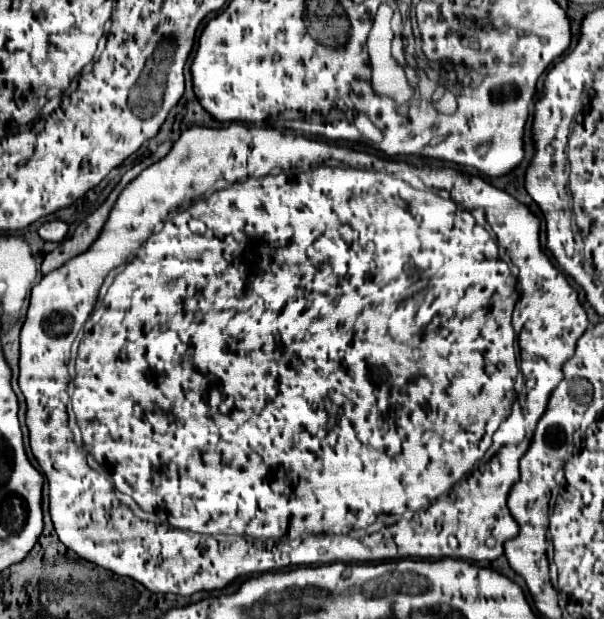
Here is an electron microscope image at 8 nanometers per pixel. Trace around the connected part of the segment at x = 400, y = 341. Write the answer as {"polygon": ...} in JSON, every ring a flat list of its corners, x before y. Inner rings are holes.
{"polygon":[[231,123,231,124,230,124,230,126,228,126,228,128,200,128,200,126,194,126,194,128,188,128,188,130,186,130,186,132,182,132,182,136,180,136,180,138,178,138,178,140,176,140,176,142,174,142,174,146,172,146,172,150,170,150,170,152,168,152,168,154,166,154,166,156,164,156,164,158,162,158,162,160,160,160,160,162,156,162,156,164,152,164,152,166,150,166,150,168,146,168,146,170,144,170,144,172,142,172,142,174,140,174,140,176,138,176,138,178,134,178,134,180,132,180,132,182,130,182,130,184,128,184,128,186,126,186,126,190,124,190,124,192,122,192,122,194,120,194,120,196,118,196,118,200,116,200,116,204,114,204,114,210,112,210,112,212,110,212,110,218,108,218,108,222,106,222,106,226,104,226,104,228,102,228,102,230,104,230,104,232,102,232,102,238,98,238,98,242,94,242,94,246,90,246,90,250,86,250,86,254,80,254,80,256,78,256,78,258,72,258,72,260,70,260,70,262,66,262,66,266,60,266,60,268,58,268,58,270,54,270,54,272,50,272,50,274,46,274,46,276,44,276,44,278,42,278,42,280,40,280,40,282,38,282,38,284,36,284,36,286,34,286,34,288,32,288,32,294,30,294,30,296,32,296,32,298,30,298,30,308,28,308,28,316,26,316,26,322,24,322,24,326,22,326,22,332,20,332,20,378,18,378,18,384,20,384,20,390,22,390,22,394,24,394,24,398,26,398,26,406,28,406,28,408,26,408,26,426,28,426,28,430,30,430,30,448,32,448,32,454,34,454,34,458,36,458,36,460,38,460,38,464,40,464,40,470,42,470,42,474,44,474,44,476,46,476,46,480,48,480,48,488,50,488,50,516,52,516,52,522,54,522,54,528,56,528,56,534,58,534,58,538,60,538,60,542,62,542,62,544,64,544,64,546,66,546,66,548,70,548,70,550,74,550,74,552,76,552,76,554,78,554,78,556,80,556,80,558,84,558,84,560,88,560,88,562,94,562,94,564,98,564,98,566,102,566,102,568,106,568,106,570,112,570,112,572,116,572,116,574,120,574,120,576,130,576,130,578,134,578,134,580,138,580,138,582,140,582,140,584,144,584,144,586,146,586,146,588,148,588,148,590,150,590,150,592,162,592,162,594,168,594,168,592,172,592,172,594,182,594,182,596,190,596,190,594,194,594,194,592,214,592,214,590,224,590,224,588,226,588,226,586,230,586,230,584,232,584,232,582,234,582,234,580,236,580,236,578,240,578,240,576,252,576,252,574,264,574,264,572,272,572,272,570,280,570,280,568,286,568,286,566,308,566,308,564,328,564,328,562,352,562,352,560,354,560,354,562,384,562,384,560,398,560,398,558,434,558,434,560,438,560,438,558,462,558,462,560,470,560,470,562,484,562,484,560,488,560,488,562,492,562,492,560,496,560,496,558,498,558,498,556,502,556,502,552,504,552,504,548,502,548,502,546,504,546,504,542,506,542,506,538,512,538,512,536,516,536,516,534,518,534,518,524,516,524,516,522,514,522,514,520,512,520,512,516,510,516,510,512,508,512,508,506,506,506,506,498,508,498,508,492,510,492,510,490,512,490,512,484,516,484,516,482,518,482,518,478,520,478,520,470,518,470,518,460,520,460,520,456,522,456,522,454,524,454,524,452,526,452,526,448,528,448,528,444,530,444,530,438,532,438,532,434,534,434,534,428,536,428,536,422,538,422,538,418,540,418,540,416,542,416,542,414,544,414,544,410,546,410,546,402,548,402,548,398,550,398,550,392,552,392,552,390,554,390,554,388,556,388,556,386,558,386,558,384,560,384,560,380,562,380,562,378,564,378,564,374,562,374,562,366,564,366,564,362,566,362,566,360,568,360,568,358,570,358,570,356,572,356,572,354,574,354,574,348,576,348,576,342,578,342,578,338,580,338,580,336,582,336,582,334,584,334,584,330,586,330,586,328,588,328,588,316,586,316,586,310,584,310,584,308,582,308,582,304,580,304,580,300,578,300,578,294,576,294,576,290,574,290,574,288,572,288,572,286,570,286,570,284,568,284,568,282,566,282,566,278,564,278,564,274,562,274,562,272,560,272,560,270,558,270,558,268,556,268,556,266,554,266,554,264,552,264,552,262,550,262,550,258,548,258,548,256,546,256,546,254,544,254,544,252,542,252,542,246,540,246,540,220,538,220,538,218,536,218,536,216,534,216,534,214,532,214,532,212,530,212,530,210,528,210,528,208,526,208,526,206,524,206,524,204,520,204,520,202,518,202,518,200,516,200,516,198,512,198,512,196,510,196,510,194,506,194,506,192,502,192,502,190,496,190,496,188,494,188,494,186,490,186,490,184,486,184,486,182,484,182,484,180,480,180,480,178,464,178,464,176,462,176,462,174,456,174,456,172,454,172,454,170,453,170,453,169,450,169,450,168,446,168,446,167,444,167,444,166,435,166,435,165,432,165,432,164,430,164,430,163,428,163,428,162,422,162,422,163,421,163,421,164,412,164,412,163,409,163,409,162,408,162,408,161,406,161,406,160,398,160,398,161,395,161,395,160,392,160,392,161,393,161,393,162,388,162,388,160,380,160,380,158,374,158,374,156,368,156,368,154,372,154,372,153,371,153,371,152,366,152,366,151,354,151,354,150,352,150,352,149,350,149,350,148,348,148,348,147,346,147,346,148,347,148,347,150,346,150,346,148,334,148,334,146,332,146,332,145,333,145,333,144,334,144,334,145,337,145,337,144,336,144,336,143,332,143,332,142,328,142,328,141,323,141,323,140,320,140,320,144,319,144,319,143,318,143,318,144,317,144,317,143,316,143,316,144,315,144,315,146,314,146,314,142,312,142,312,140,306,140,306,138,304,138,304,136,292,136,292,134,282,134,282,132,278,132,278,130,274,130,274,128,270,128,270,127,266,127,266,126,254,126,254,125,251,125,251,126,249,126,249,125,247,125,247,126,246,126,246,125,244,125,244,124,242,124,242,123],[358,152,363,152,363,154,364,154,364,153,366,153,366,154,364,154,364,158,360,158,360,156,358,156],[412,176,413,176,413,177,414,177,414,176,415,176,415,177,418,177,418,178,419,178,419,179,420,179,420,180,422,180,422,182,423,182,423,183,424,183,424,186,426,186,426,188,428,188,428,190,416,190,416,188,410,188,410,186,408,186,408,184,404,184,404,182,409,182,409,181,407,181,407,179,408,179,408,180,409,180,409,178,410,178,410,179,412,179],[476,208,482,208,482,210,484,210,484,212,486,212,486,220,488,220,488,224,490,224,490,226,492,226,492,230,494,230,494,234,496,234,496,238,498,238,498,244,500,244,500,246,502,246,502,248,504,248,504,250,506,250,506,254,508,254,508,256,510,256,510,260,512,260,512,264,514,264,514,266,518,266,518,270,520,270,520,274,518,274,518,282,520,282,520,286,522,286,522,304,524,304,524,308,526,308,526,310,528,310,528,312,530,312,530,314,528,314,528,320,526,320,526,324,524,324,524,328,522,328,522,330,520,330,520,334,518,334,518,346,520,346,520,370,522,370,522,376,524,376,524,386,522,386,522,392,520,392,520,398,518,398,518,402,520,402,520,408,522,408,522,414,524,414,524,418,526,418,526,436,524,436,524,440,520,440,520,442,518,442,518,444,516,444,516,446,508,446,508,448,500,448,500,450,498,450,498,452,496,452,496,454,494,454,494,456,492,456,492,458,490,458,490,460,488,460,488,462,480,462,480,460,482,460,482,458,484,458,484,454,486,454,486,450,488,450,488,448,490,448,490,444,492,444,492,434,494,434,494,432,496,432,496,430,498,430,498,426,500,426,500,424,502,424,502,422,504,422,504,420,506,420,506,418,508,418,508,414,510,414,510,408,512,408,512,402,514,402,514,398,516,398,516,390,514,390,514,382,516,382,516,376,518,376,518,365,517,365,517,357,516,357,516,353,515,353,515,340,516,340,516,333,515,333,515,331,514,331,514,329,513,329,513,327,512,327,512,324,510,324,510,316,512,316,512,308,514,308,514,276,512,276,512,274,510,274,510,270,508,270,508,266,506,266,506,262,504,262,504,260,500,260,500,256,498,256,498,246,496,246,496,242,494,242,494,240,492,240,492,236,490,236,490,234,486,234,486,230,484,230,484,228,482,228,482,226,478,226,478,224,476,224,476,220,474,220,474,218,472,218,472,214,470,214,470,212,468,212,468,210,476,210],[118,266,124,266,124,270,122,270,122,272,120,272,120,274,118,274,118,276,116,276,116,278,114,278,114,284,112,284,112,286,110,286,110,288,108,288,108,294,106,294,106,296,104,296,104,300,102,300,102,302,100,302,100,306,98,306,98,308,96,308,96,310,94,310,94,304,96,304,96,302,98,302,98,292,100,292,100,286,102,286,102,282,104,282,104,278,106,278,106,276,108,276,108,272,110,272,110,270,114,270,114,268,118,268],[92,310,94,310,94,318,92,318,92,320,94,320,94,326,92,326,92,322,88,322,88,324,86,324,86,326,84,326,84,322,86,322,86,320,88,320,88,316,90,316,90,314,92,314],[82,326,84,326,84,336,82,336,82,340,80,340,80,348,78,348,78,356,76,356,76,378,74,378,74,396,72,396,72,408,74,408,74,412,76,412,76,418,78,418,78,424,80,424,80,430,82,430,82,438,84,438,84,448,86,448,86,450,88,450,88,452,90,452,90,454,92,454,92,456,94,456,94,458,96,458,96,460,98,460,98,462,100,462,100,466,102,466,102,468,104,468,104,470,106,470,106,474,104,474,104,472,98,472,98,470,94,470,94,468,90,468,90,464,88,464,88,460,86,460,86,458,88,458,88,454,86,454,86,450,84,450,84,448,83,448,83,447,82,447,82,446,80,446,80,445,78,445,78,444,77,444,77,443,76,443,76,442,75,442,75,441,74,441,74,438,72,438,72,432,71,432,71,430,70,430,70,428,69,428,69,426,68,426,68,414,66,414,66,404,68,404,68,386,70,386,70,376,68,376,68,364,66,364,66,360,68,360,68,358,70,358,70,348,72,348,72,342,74,342,74,334,78,334,78,332,80,332,80,328,82,328],[134,504,138,504,138,506,140,506,140,508,142,508,142,512,134,512],[372,524,376,524,376,526,378,526,378,532,358,532,358,530,366,530,366,528,370,528,370,526,372,526],[450,538,456,538,456,540,458,540,458,544,456,544,456,546,452,546,452,544,450,544]]}

